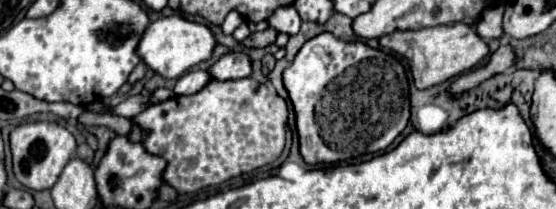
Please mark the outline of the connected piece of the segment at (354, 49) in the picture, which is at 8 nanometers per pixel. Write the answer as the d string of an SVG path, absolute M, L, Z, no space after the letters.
M324 32L308 40L294 62L284 70L284 88L294 106L300 154L306 164L336 164L362 154L382 152L406 128L410 120L410 84L400 60L384 50L370 48L364 42L344 42Z

